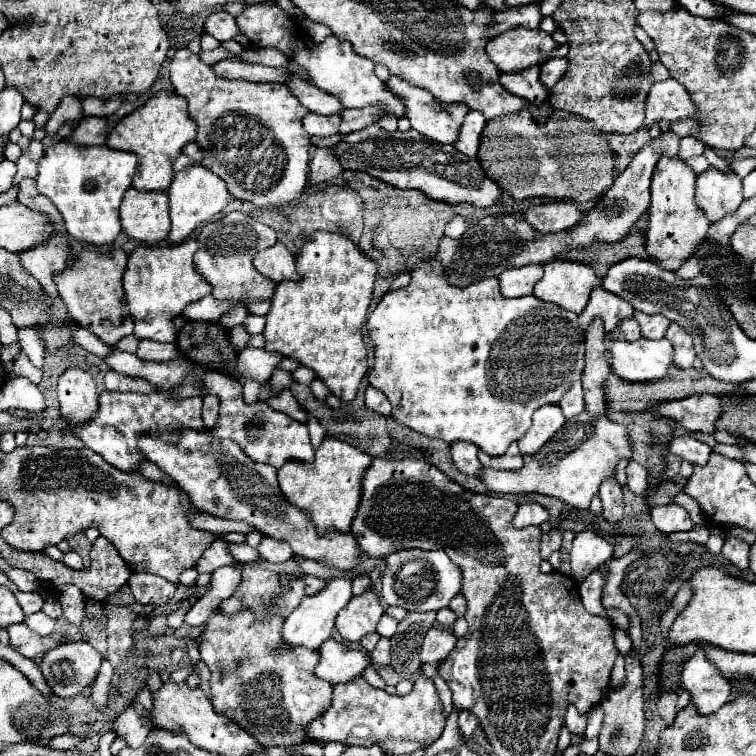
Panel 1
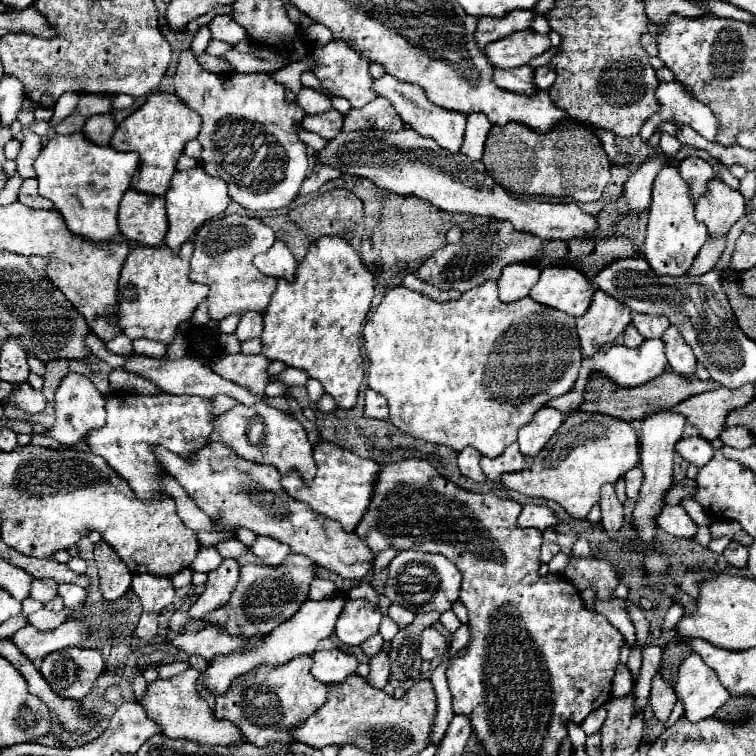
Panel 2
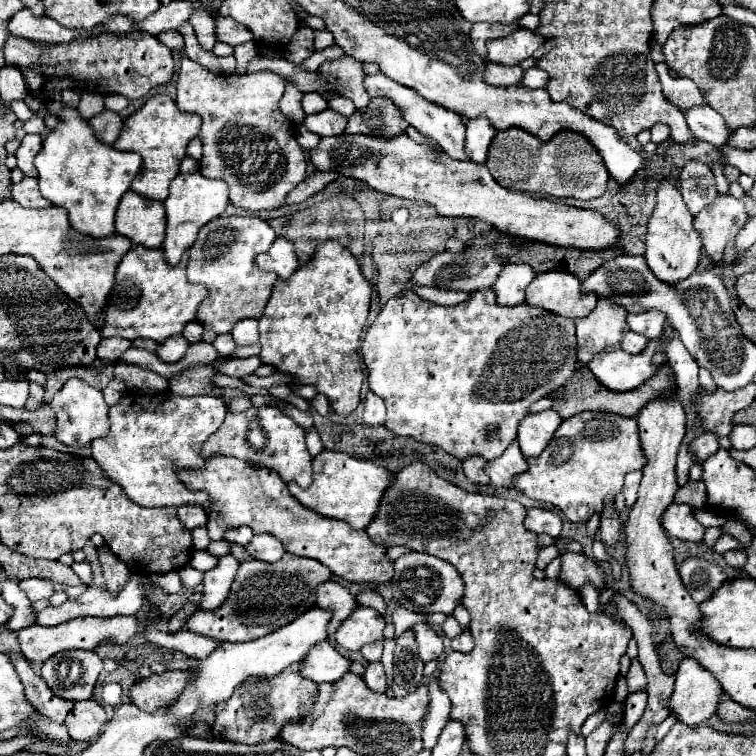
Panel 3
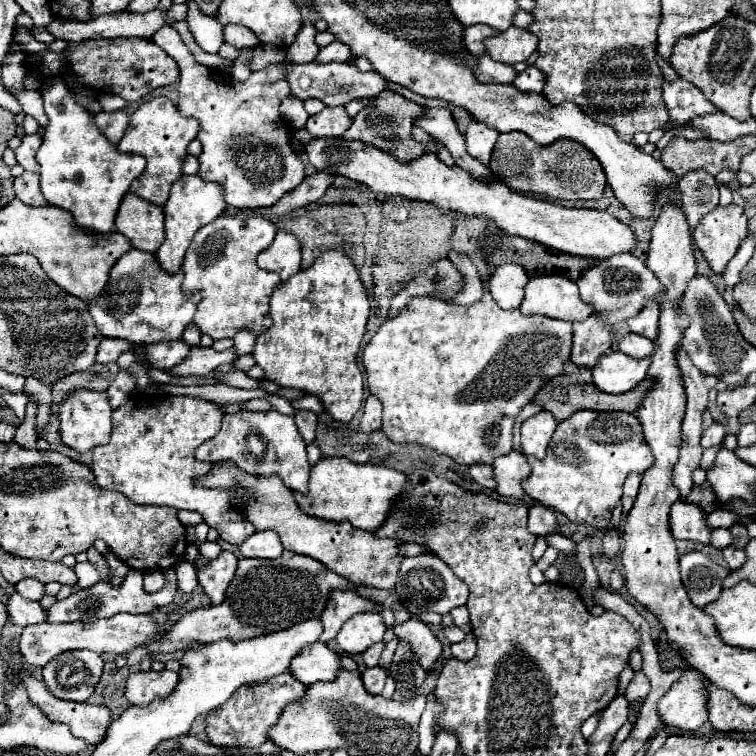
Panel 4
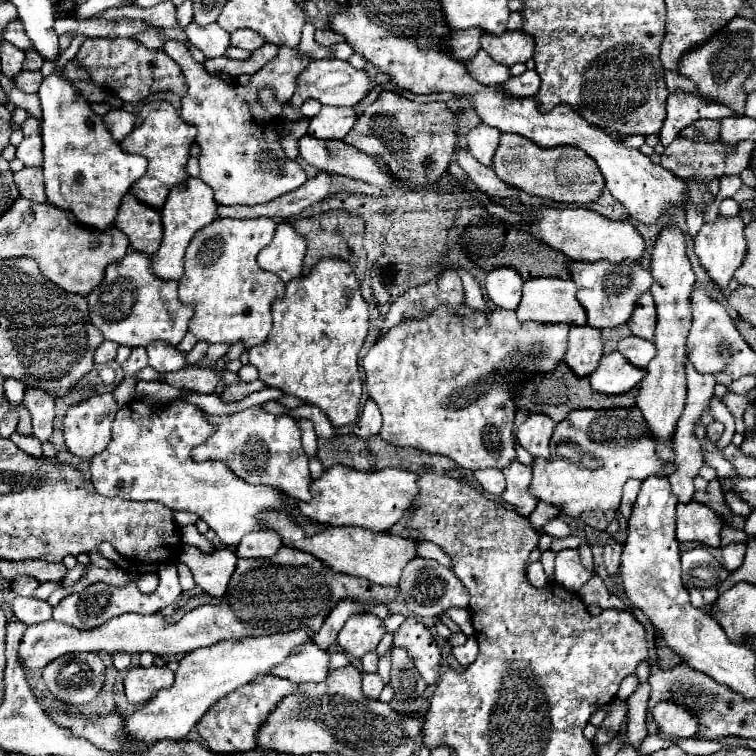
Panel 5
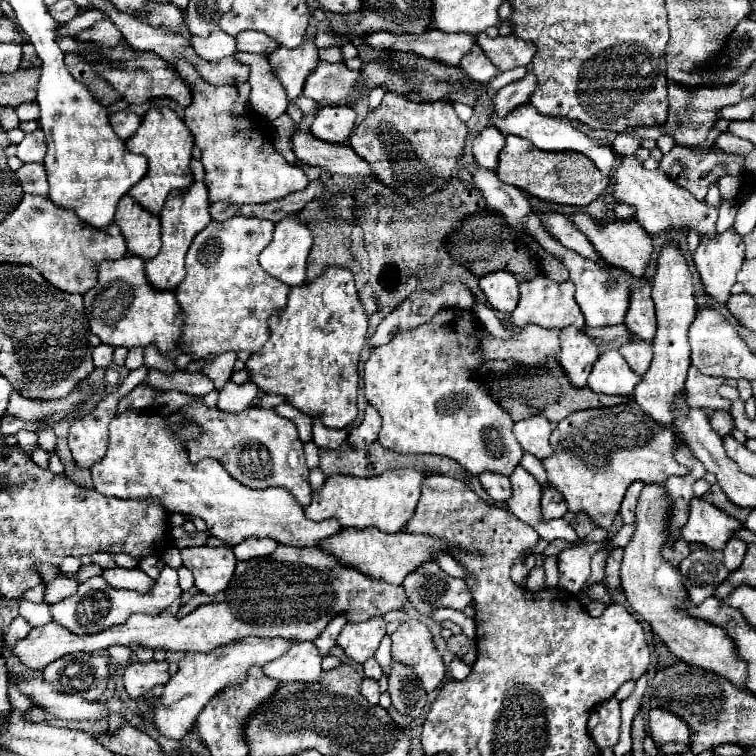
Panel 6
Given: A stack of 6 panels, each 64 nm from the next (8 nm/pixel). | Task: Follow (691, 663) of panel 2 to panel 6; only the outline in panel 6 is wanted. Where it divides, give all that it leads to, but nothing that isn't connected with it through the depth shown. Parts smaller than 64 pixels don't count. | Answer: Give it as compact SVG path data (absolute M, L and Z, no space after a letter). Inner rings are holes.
M662 708L652 710L648 734L652 736L656 746L662 746L668 742L688 742L688 738L690 738L688 726L678 716L674 716Z

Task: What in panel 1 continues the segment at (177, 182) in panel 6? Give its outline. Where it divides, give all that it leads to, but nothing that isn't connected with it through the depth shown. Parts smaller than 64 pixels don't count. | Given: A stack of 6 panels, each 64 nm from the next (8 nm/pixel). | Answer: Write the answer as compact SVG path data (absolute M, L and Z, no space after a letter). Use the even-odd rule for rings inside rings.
M156 92L144 106L128 114L110 132L106 146L114 150L128 150L138 156L138 172L132 186L138 190L168 190L172 182L172 164L188 142L196 138L196 122L186 110L186 100L174 92Z

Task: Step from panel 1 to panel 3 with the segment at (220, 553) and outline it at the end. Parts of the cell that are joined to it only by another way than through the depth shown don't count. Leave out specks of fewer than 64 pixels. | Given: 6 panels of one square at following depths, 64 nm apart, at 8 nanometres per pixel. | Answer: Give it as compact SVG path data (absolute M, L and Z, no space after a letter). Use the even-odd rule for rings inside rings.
M198 550L198 552L192 554L192 566L194 566L196 570L200 570L200 572L204 573L206 570L214 568L216 562L218 562L218 558L210 556L206 550Z

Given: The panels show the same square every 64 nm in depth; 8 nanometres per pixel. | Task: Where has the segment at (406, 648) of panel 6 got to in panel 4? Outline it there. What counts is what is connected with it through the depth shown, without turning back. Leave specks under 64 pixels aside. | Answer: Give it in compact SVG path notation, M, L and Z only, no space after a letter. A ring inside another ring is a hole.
M410 618L406 622L400 622L394 626L394 636L400 642L408 642L410 650L416 654L418 664L430 672L434 662L440 658L442 654L442 644L438 642L438 638L432 634L432 630L416 618Z

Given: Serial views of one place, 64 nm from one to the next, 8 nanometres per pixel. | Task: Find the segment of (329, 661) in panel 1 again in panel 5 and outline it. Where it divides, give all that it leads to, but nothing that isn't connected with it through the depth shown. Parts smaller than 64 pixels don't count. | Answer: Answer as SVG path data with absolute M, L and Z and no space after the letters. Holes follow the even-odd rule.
M304 642L304 646L296 646L292 654L282 662L282 666L274 666L272 674L286 678L290 682L324 682L328 676L328 660L330 652L320 650L314 642Z

